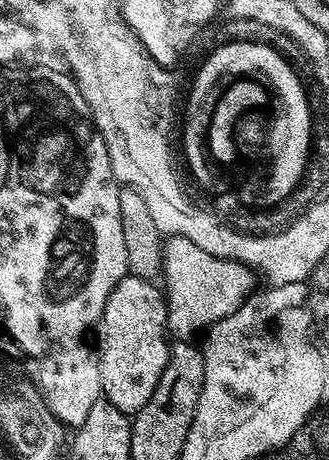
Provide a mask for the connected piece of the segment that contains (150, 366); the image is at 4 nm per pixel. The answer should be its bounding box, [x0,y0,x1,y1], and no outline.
[97,275,171,415]

